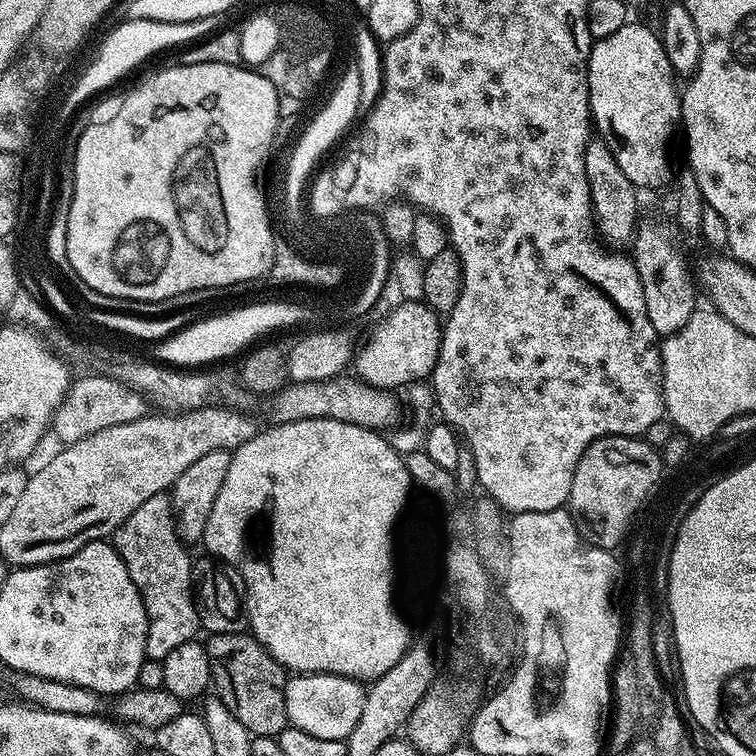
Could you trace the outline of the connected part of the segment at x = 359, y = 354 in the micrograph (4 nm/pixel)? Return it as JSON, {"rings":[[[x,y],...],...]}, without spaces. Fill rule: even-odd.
{"rings":[[[405,300],[393,312],[383,313],[378,320],[380,321],[373,326],[372,333],[365,338],[364,345],[361,348],[359,345],[355,353],[355,375],[364,384],[385,390],[427,381],[440,352],[441,317],[419,300]]]}

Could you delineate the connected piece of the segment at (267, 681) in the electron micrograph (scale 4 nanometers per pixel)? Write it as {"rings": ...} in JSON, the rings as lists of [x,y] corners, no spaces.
{"rings":[[[247,631],[218,632],[209,635],[207,639],[206,647],[212,663],[212,684],[215,695],[225,704],[230,713],[234,714],[239,722],[242,722],[242,725],[252,736],[279,737],[280,731],[289,727],[286,714],[286,694],[284,693],[289,673],[256,641],[255,636]]]}

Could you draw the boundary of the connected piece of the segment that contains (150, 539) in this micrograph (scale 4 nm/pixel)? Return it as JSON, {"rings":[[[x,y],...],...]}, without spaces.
{"rings":[[[168,492],[154,494],[154,498],[142,502],[142,506],[138,506],[138,510],[134,510],[134,514],[130,514],[130,518],[126,518],[114,533],[116,552],[130,571],[143,574],[147,568],[160,568],[160,572],[172,572],[172,580],[176,580],[176,588],[160,588],[160,584],[142,588],[144,605],[148,611],[148,637],[144,655],[150,659],[163,661],[170,650],[197,639],[201,631],[194,584],[184,584],[184,568],[194,568],[194,558],[184,549],[183,542],[176,509]]]}

